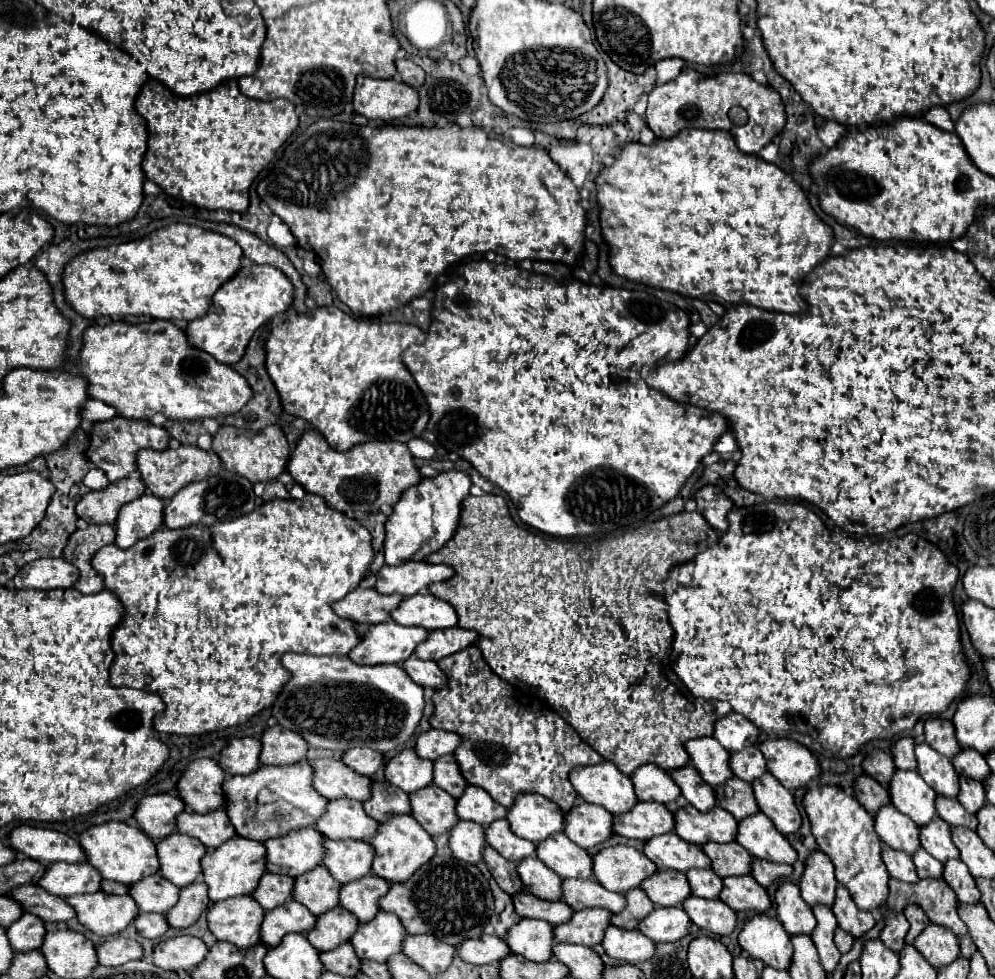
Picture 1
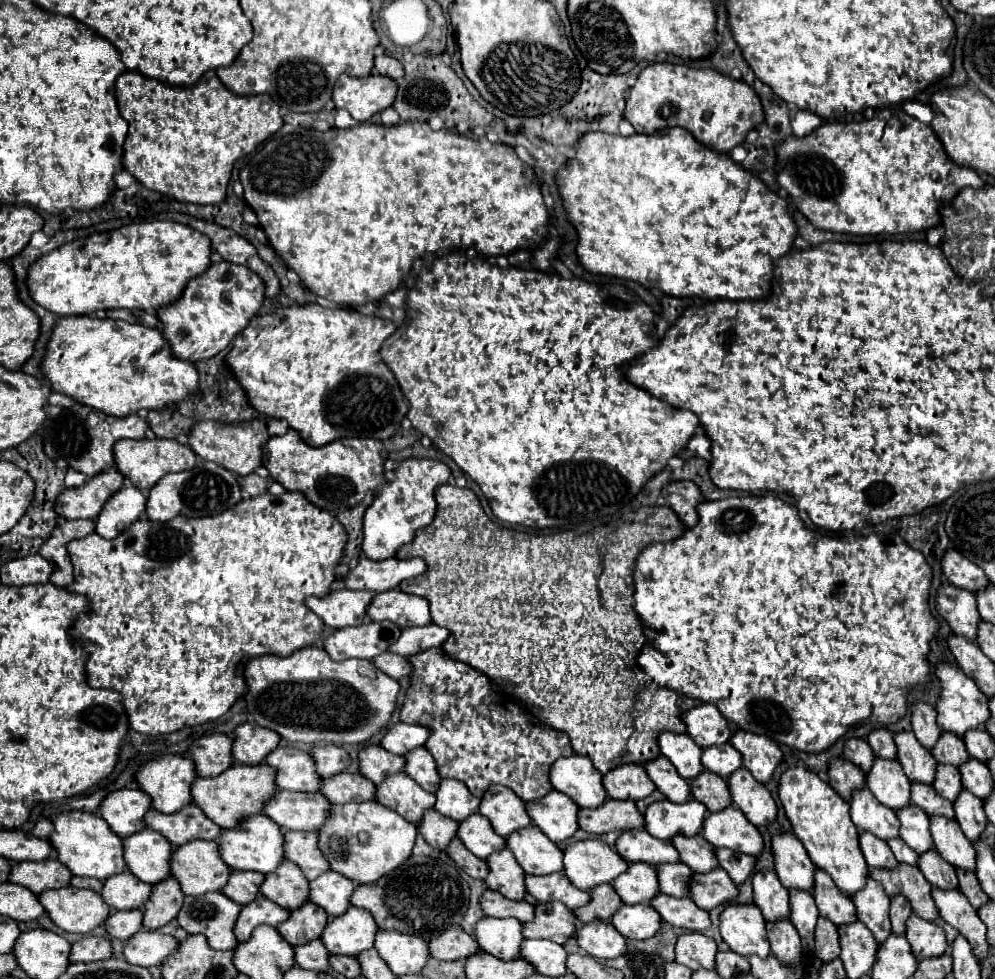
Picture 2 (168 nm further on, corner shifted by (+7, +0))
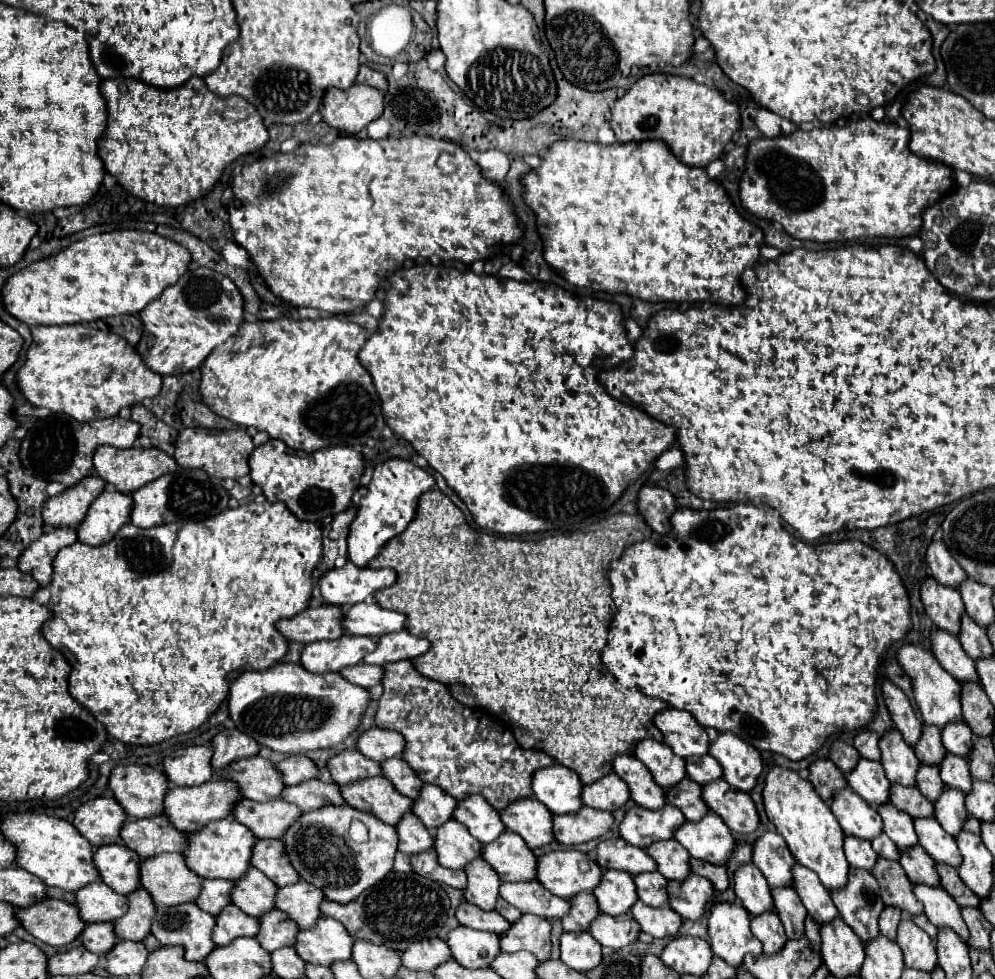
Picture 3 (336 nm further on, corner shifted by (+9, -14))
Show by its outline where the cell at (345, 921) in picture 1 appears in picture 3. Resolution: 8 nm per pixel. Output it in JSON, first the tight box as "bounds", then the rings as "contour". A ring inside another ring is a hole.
{"bounds":[257,908,301,952],"contour":[[[275,908],[261,918],[261,930],[257,934],[257,940],[265,950],[273,952],[285,946],[295,946],[299,932],[301,928],[297,926],[297,922],[293,922],[287,914]]]}

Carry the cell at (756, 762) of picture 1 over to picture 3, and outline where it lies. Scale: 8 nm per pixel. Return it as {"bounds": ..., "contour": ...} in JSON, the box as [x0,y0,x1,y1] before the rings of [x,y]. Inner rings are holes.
{"bounds":[687,758,723,784],"contour":[[[687,758],[687,776],[699,784],[709,784],[723,778],[723,768],[715,758]]]}

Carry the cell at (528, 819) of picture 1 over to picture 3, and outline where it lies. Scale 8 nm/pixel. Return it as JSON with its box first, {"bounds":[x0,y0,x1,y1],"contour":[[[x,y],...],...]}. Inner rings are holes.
{"bounds":[453,796,507,844],"contour":[[[473,796],[459,802],[453,818],[465,824],[481,844],[497,840],[503,834],[503,830],[507,830],[501,822],[499,810],[495,810],[483,796]]]}

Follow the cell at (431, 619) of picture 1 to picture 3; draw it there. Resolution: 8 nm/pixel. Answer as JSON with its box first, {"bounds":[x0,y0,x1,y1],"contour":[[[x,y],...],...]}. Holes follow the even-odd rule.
{"bounds":[343,602,407,638],"contour":[[[361,602],[359,606],[351,606],[345,612],[343,628],[347,634],[379,638],[389,632],[405,630],[405,622],[407,616],[401,612],[385,610],[377,602]]]}

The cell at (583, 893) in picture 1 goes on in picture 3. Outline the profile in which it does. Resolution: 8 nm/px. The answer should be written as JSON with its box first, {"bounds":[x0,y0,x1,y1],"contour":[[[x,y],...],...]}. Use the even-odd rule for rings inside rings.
{"bounds":[501,882,571,920],"contour":[[[503,882],[501,886],[501,898],[505,898],[511,906],[519,908],[523,914],[537,914],[541,918],[553,920],[553,918],[563,918],[571,910],[571,902],[563,900],[549,890],[543,888],[541,882],[519,882],[519,884],[509,884]]]}

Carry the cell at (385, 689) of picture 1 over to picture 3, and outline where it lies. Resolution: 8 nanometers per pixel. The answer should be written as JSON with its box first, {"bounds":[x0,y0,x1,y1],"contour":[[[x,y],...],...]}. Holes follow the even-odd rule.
{"bounds":[229,662,371,754],"contour":[[[289,662],[263,672],[243,672],[229,690],[229,716],[237,730],[281,754],[305,754],[343,744],[361,726],[369,704],[371,692],[351,684],[339,672],[313,674]]]}

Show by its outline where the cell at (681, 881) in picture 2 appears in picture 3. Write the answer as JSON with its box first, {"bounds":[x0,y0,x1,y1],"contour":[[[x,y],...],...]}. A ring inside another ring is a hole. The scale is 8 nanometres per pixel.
{"bounds":[635,872,669,908],"contour":[[[647,872],[647,874],[637,874],[635,878],[637,890],[639,890],[639,900],[645,902],[647,906],[661,908],[669,906],[669,894],[667,894],[667,884],[669,880],[659,874],[659,872]]]}

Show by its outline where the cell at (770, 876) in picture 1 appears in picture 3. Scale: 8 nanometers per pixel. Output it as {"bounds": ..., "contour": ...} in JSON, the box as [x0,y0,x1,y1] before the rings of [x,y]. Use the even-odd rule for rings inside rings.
{"bounds":[691,860,729,892],"contour":[[[691,860],[691,870],[693,870],[693,874],[699,874],[699,876],[705,876],[707,880],[711,880],[717,892],[725,892],[729,888],[729,874],[727,874],[725,866]]]}

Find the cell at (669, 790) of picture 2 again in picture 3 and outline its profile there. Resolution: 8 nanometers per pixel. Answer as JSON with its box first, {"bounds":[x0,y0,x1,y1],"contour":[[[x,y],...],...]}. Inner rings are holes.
{"bounds":[613,756,667,810],"contour":[[[619,756],[613,762],[615,774],[623,778],[629,784],[631,800],[637,802],[643,808],[659,810],[667,804],[667,794],[659,784],[653,780],[647,766],[641,766],[641,762],[635,756]]]}

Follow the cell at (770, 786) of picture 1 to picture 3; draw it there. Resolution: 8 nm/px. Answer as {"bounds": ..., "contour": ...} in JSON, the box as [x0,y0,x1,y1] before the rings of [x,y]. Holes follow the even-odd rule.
{"bounds":[703,780,759,834],"contour":[[[715,780],[703,786],[703,798],[735,834],[751,834],[759,828],[759,812],[747,792],[739,792],[731,784]]]}

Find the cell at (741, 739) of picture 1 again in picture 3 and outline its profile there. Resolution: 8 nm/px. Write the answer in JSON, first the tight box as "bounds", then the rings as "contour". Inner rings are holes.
{"bounds":[655,708,711,758],"contour":[[[669,708],[655,716],[655,726],[659,726],[659,730],[663,732],[665,744],[671,746],[671,750],[681,758],[701,758],[711,746],[707,730],[699,722],[695,722],[689,712]]]}

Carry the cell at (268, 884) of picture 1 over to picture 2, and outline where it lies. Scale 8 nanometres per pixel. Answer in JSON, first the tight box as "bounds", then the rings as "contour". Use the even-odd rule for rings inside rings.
{"bounds":[221,870,263,906],"contour":[[[231,870],[229,874],[229,884],[221,890],[227,898],[231,898],[235,904],[243,906],[249,904],[257,898],[259,894],[259,884],[263,876],[259,872],[241,872],[241,870]]]}

